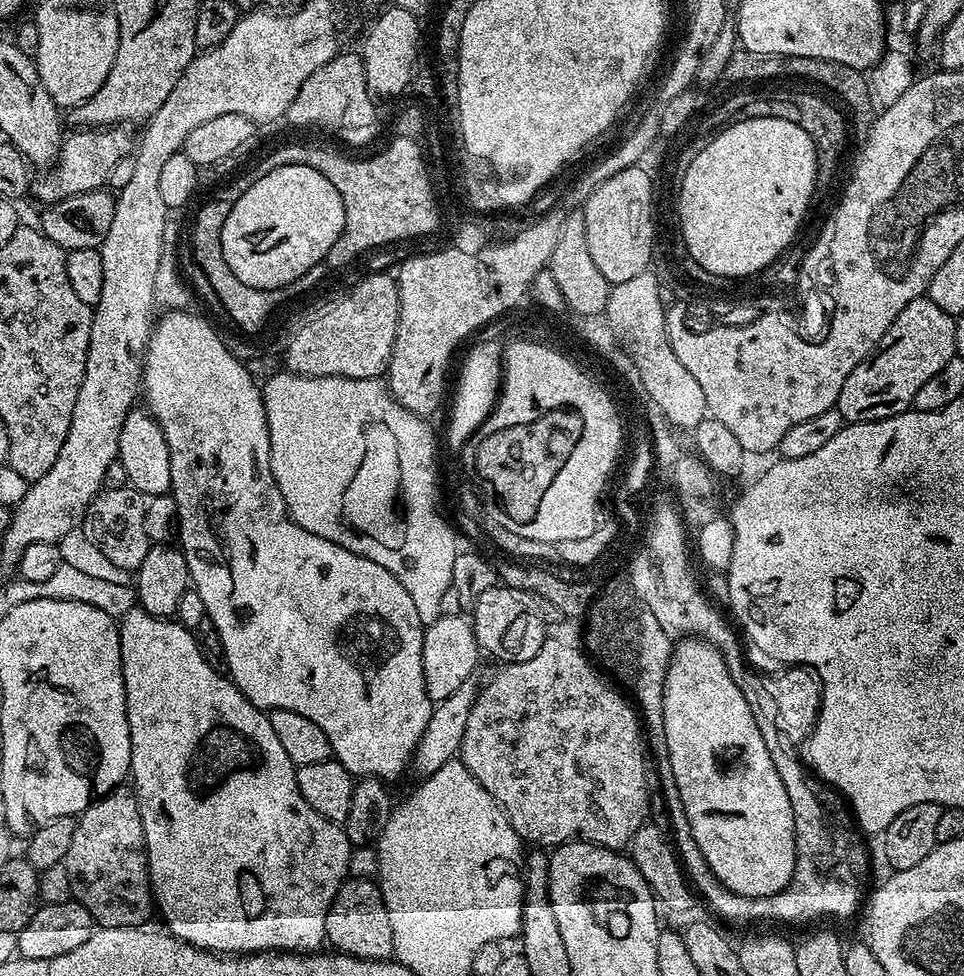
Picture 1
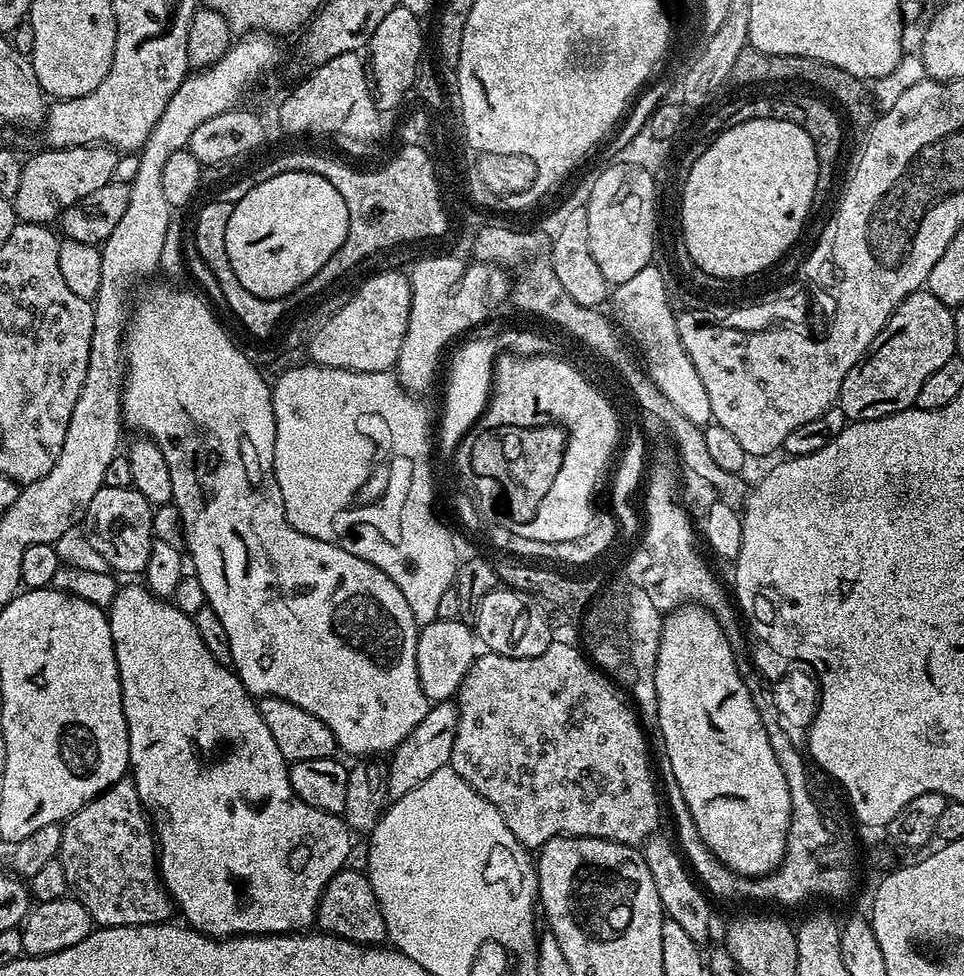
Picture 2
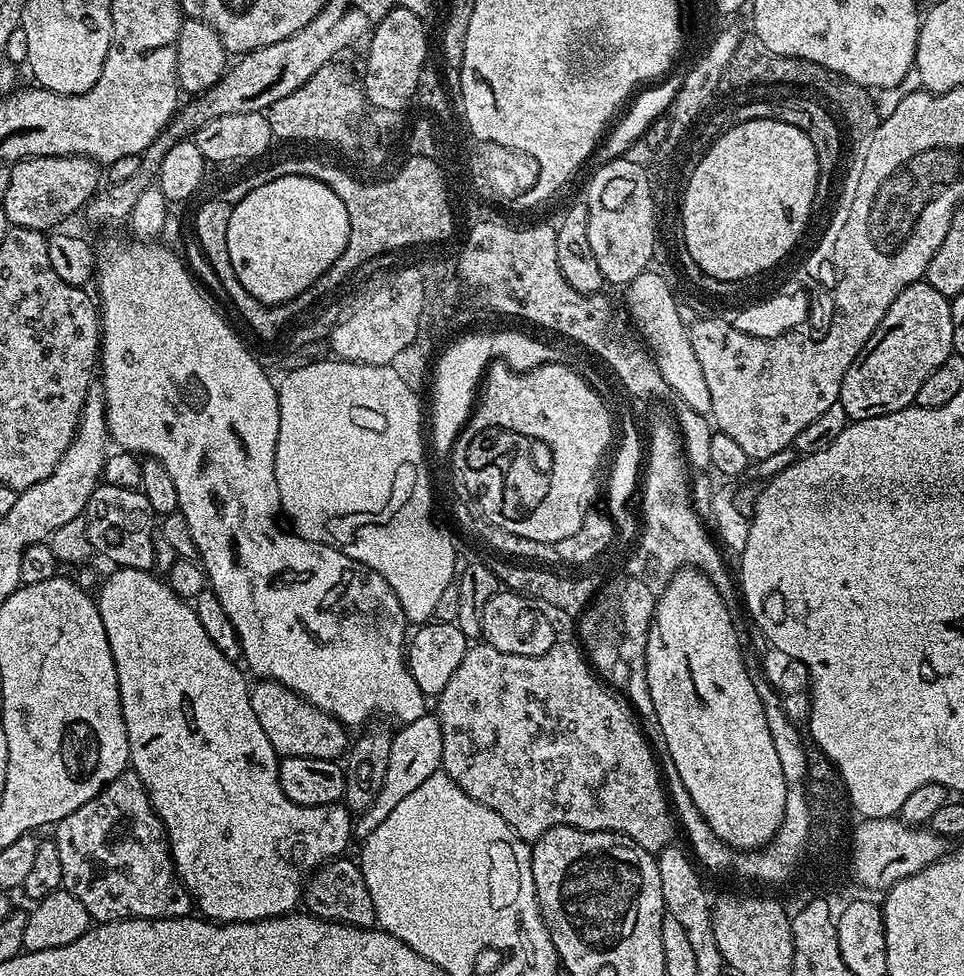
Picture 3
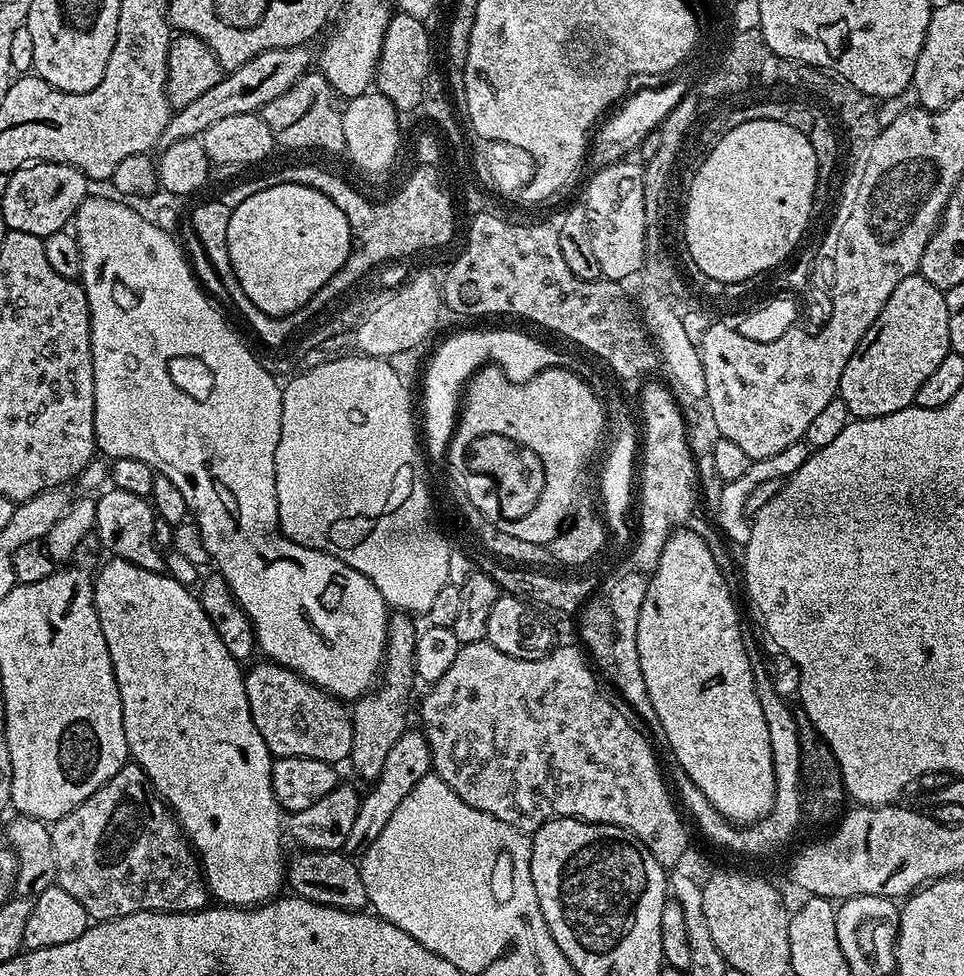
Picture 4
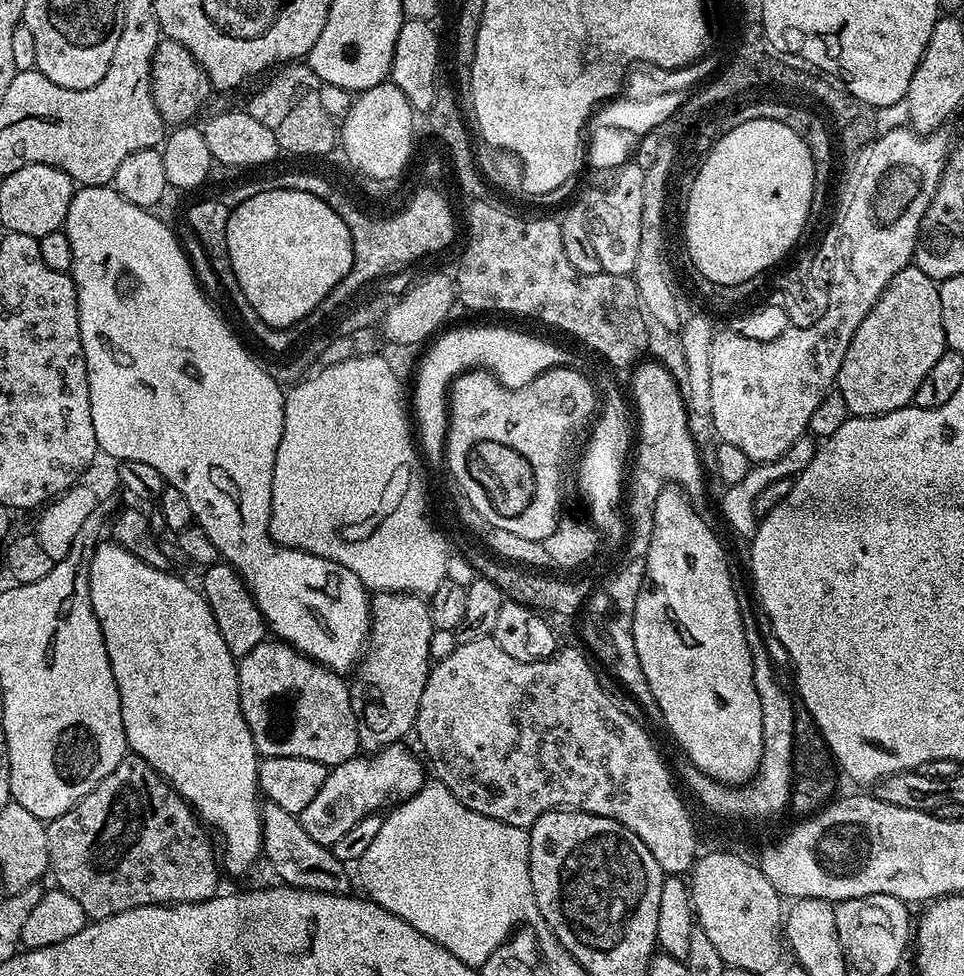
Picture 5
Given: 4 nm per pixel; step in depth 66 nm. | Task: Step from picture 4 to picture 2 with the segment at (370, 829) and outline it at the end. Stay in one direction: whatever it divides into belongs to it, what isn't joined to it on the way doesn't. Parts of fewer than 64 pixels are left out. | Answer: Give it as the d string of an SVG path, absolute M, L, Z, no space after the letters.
M451 699L440 703L433 703L428 712L402 738L400 745L390 754L388 765L388 798L389 801L402 798L402 794L410 794L410 790L418 790L430 774L435 774L437 770L449 767L452 762L452 750L454 748L454 734L458 730L458 710Z

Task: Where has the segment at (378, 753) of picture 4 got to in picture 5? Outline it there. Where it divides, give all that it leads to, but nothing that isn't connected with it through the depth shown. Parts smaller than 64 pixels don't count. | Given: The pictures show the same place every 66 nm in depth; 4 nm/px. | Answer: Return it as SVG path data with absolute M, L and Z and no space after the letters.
M378 592L371 597L372 629L368 632L366 651L359 661L358 672L372 683L374 691L380 695L380 704L384 707L384 725L381 728L361 727L360 747L365 753L379 752L388 744L403 741L404 735L411 733L416 727L418 706L422 702L422 690L426 690L426 678L430 671L430 640L434 631L428 600L422 596L414 596L411 592Z

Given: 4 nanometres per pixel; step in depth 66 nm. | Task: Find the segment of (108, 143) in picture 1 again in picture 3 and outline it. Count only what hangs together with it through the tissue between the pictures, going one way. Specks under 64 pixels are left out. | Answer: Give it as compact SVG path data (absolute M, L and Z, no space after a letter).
M35 156L15 161L11 170L10 187L2 198L9 225L45 234L59 229L67 216L77 215L102 184L101 165L85 156Z

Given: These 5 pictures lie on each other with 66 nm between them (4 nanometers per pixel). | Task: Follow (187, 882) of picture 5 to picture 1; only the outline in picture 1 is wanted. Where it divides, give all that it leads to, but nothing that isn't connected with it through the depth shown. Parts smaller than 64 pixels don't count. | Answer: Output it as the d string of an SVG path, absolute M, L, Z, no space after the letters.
M131 787L113 788L105 796L93 799L88 809L80 813L63 866L70 878L72 899L89 912L93 925L139 928L149 923L154 901L148 877L148 851L140 807Z

